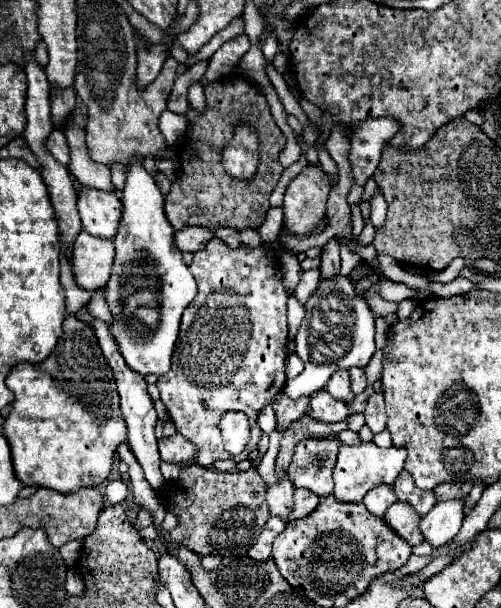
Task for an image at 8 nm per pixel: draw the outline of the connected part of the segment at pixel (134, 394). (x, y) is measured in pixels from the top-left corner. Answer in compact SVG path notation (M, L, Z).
M86 307L78 311L80 313L80 319L88 319L88 323L94 325L94 331L96 331L96 337L98 337L98 343L102 347L102 353L108 361L108 365L112 367L114 371L114 379L116 379L116 385L118 385L118 393L120 393L120 405L122 405L122 415L124 415L124 421L128 425L128 445L130 449L134 451L138 463L142 465L144 469L144 477L148 479L148 483L156 489L156 491L162 491L166 487L166 481L160 473L160 455L156 451L156 435L154 435L154 425L156 425L156 409L154 409L154 403L146 391L146 381L144 377L136 375L126 363L124 359L120 359L120 353L118 353L118 347L116 347L116 341L112 339L112 335L108 335L108 325L104 321L98 321L94 319Z

